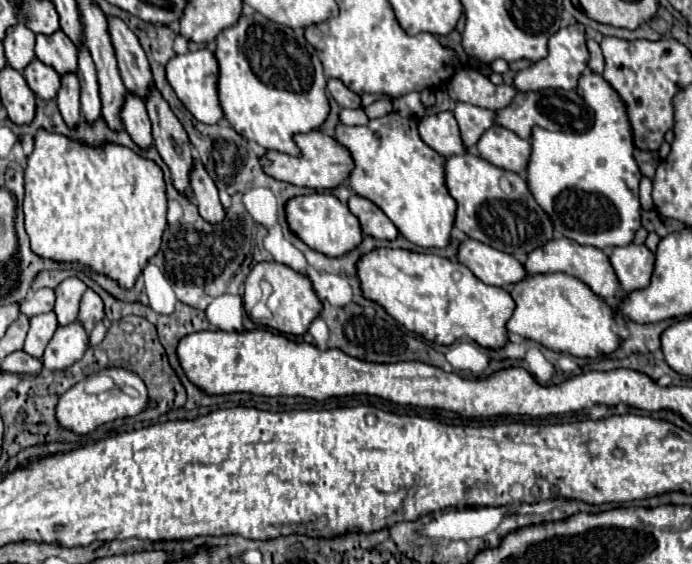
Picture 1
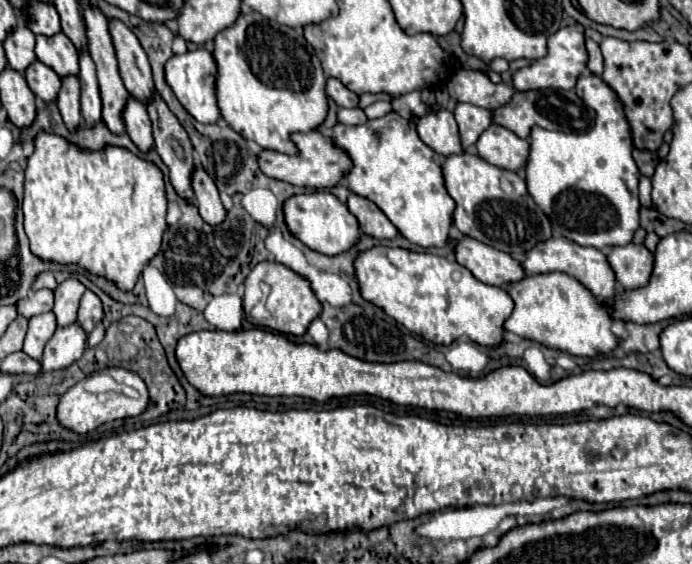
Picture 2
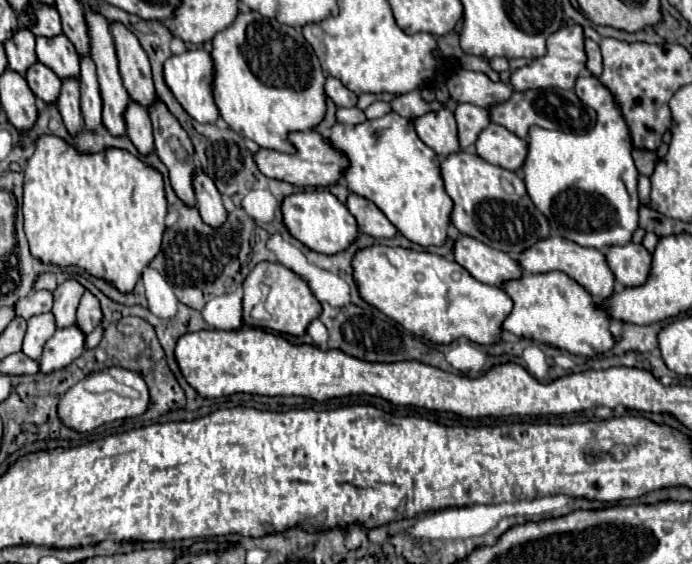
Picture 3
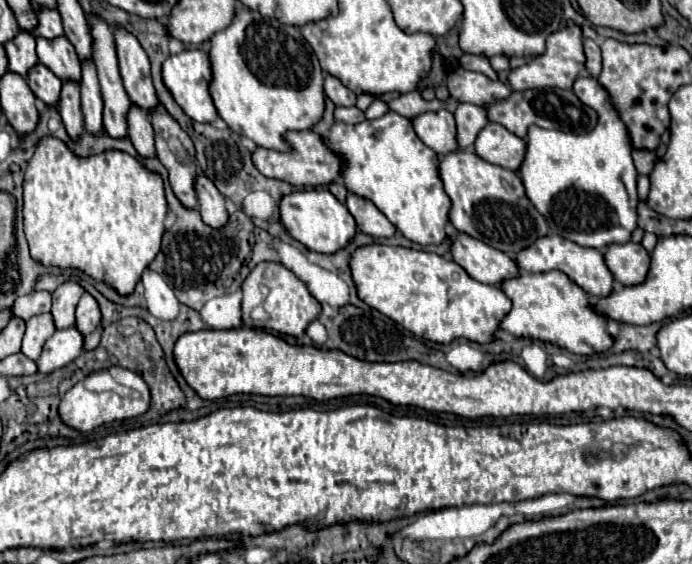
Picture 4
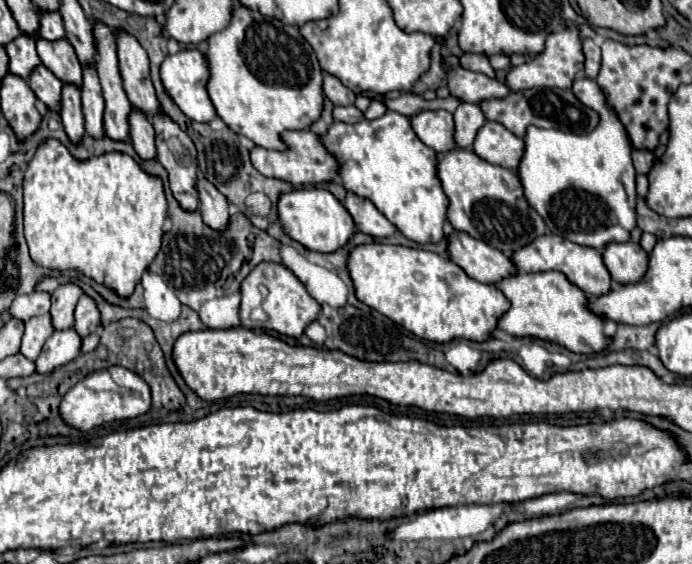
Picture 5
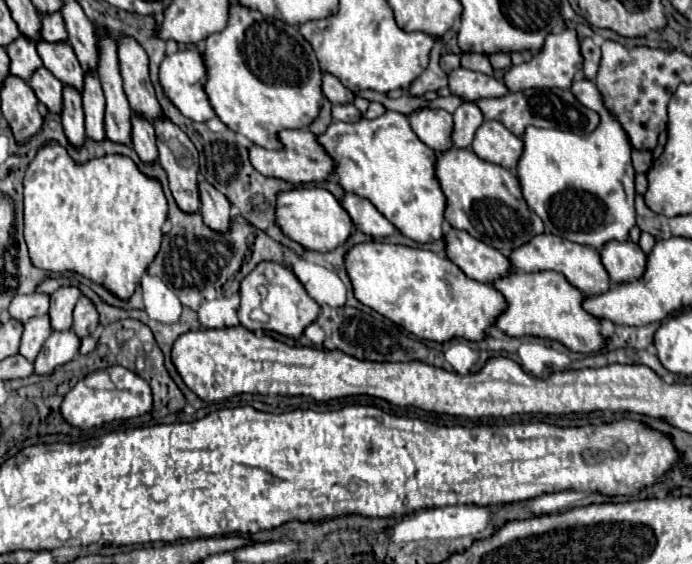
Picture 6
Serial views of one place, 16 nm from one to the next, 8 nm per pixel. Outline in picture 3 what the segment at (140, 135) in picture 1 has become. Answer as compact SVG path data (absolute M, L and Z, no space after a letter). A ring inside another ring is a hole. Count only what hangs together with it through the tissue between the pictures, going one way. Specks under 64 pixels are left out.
M130 100L124 112L124 120L126 120L126 134L140 150L140 154L150 154L154 150L154 136L152 136L152 122L148 120L148 110L142 104Z

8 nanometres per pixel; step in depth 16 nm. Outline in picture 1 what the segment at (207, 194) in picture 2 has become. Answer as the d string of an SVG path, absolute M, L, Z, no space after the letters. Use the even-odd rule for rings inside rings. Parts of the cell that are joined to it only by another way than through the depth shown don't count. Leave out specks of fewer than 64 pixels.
M194 162L192 172L190 172L190 186L194 190L194 200L196 200L200 216L208 220L210 224L220 222L224 218L224 206L220 204L216 184L208 176L202 162Z

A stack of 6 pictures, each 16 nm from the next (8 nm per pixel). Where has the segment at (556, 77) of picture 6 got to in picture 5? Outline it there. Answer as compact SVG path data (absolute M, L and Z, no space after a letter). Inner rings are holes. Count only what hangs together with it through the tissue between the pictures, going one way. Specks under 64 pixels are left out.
M568 26L562 32L550 34L546 38L546 48L542 54L534 56L530 62L516 66L508 72L506 84L512 92L528 90L528 88L572 88L574 76L584 68L584 54L582 54L582 40L580 30L576 26Z

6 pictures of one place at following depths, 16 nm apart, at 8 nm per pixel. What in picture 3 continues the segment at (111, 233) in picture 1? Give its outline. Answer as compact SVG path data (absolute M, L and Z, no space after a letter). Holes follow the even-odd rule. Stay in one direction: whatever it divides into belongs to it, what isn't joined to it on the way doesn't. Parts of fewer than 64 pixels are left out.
M38 136L24 178L24 232L30 242L30 252L38 260L58 266L80 266L88 274L116 284L120 292L132 292L142 270L160 250L166 230L164 218L166 196L162 174L138 156L120 148L80 154L58 136Z

